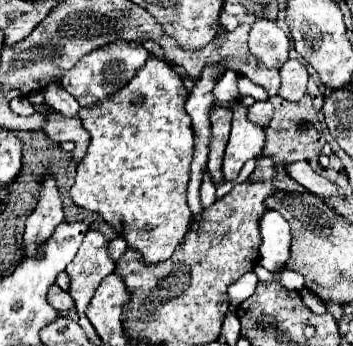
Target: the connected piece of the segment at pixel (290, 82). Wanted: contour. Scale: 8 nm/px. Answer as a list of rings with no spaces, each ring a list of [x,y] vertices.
[[[288,60],[280,68],[280,76],[282,76],[282,86],[278,94],[290,102],[302,100],[302,96],[306,94],[306,84],[308,84],[306,66],[298,60]]]

